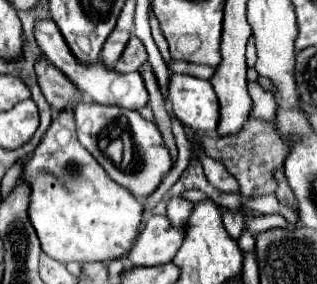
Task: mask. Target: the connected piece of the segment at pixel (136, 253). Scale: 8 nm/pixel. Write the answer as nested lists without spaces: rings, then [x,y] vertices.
[[[149,216],[145,230],[127,256],[129,262],[133,266],[159,266],[171,262],[183,244],[183,230],[187,230],[185,224],[175,226],[167,216]]]

